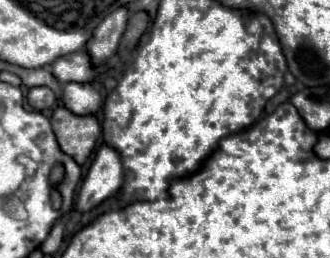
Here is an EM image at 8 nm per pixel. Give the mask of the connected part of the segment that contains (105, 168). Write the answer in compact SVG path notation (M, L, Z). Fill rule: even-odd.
M103 145L93 165L89 167L83 185L77 195L75 209L79 213L91 211L93 207L101 205L105 199L109 199L123 183L123 165L119 163L119 153L107 145Z

